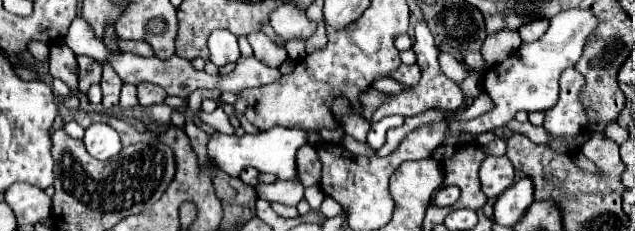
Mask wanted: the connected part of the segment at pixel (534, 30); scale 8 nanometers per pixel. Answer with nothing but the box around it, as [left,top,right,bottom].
[519,20,549,44]

